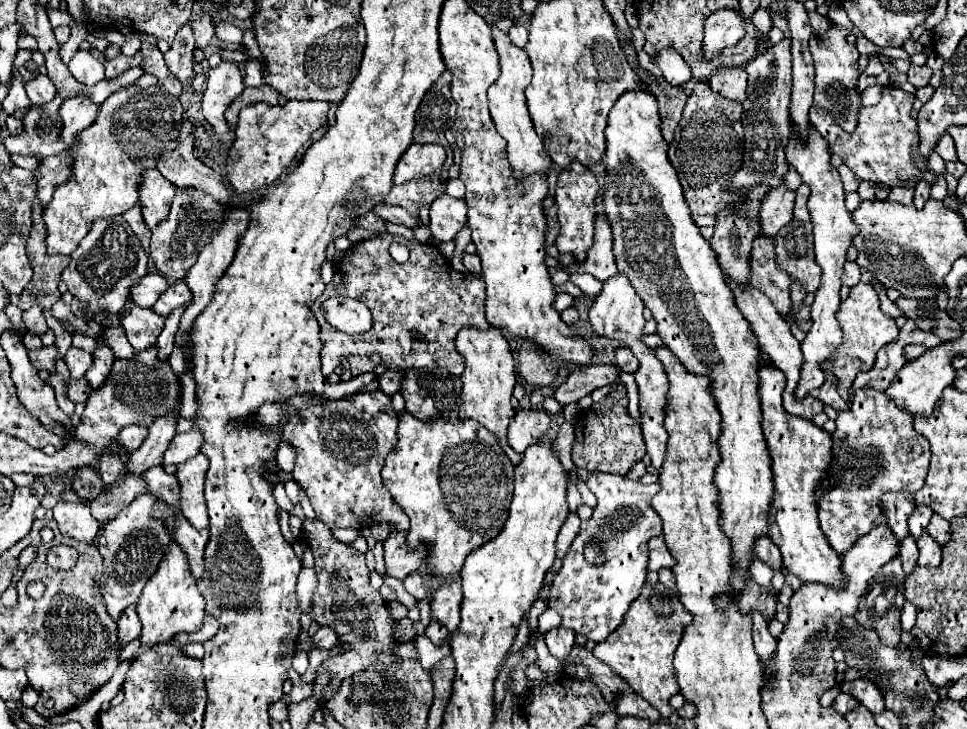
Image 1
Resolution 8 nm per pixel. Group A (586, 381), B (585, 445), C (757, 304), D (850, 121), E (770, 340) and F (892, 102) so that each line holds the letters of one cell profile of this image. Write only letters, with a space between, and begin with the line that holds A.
A
B
C E
D
F

